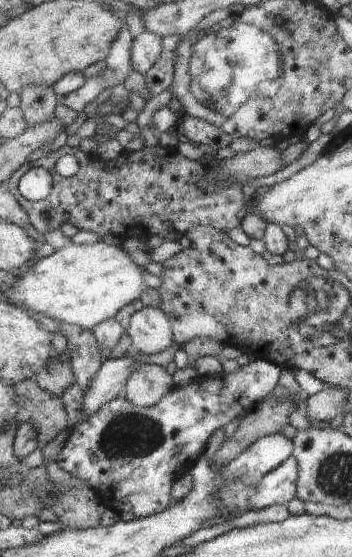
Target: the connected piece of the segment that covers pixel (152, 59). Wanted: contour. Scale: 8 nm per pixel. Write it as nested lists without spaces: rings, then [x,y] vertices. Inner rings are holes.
[[[144,32],[134,39],[134,47],[132,50],[132,59],[134,71],[146,74],[157,64],[164,51],[164,39],[152,32]]]

